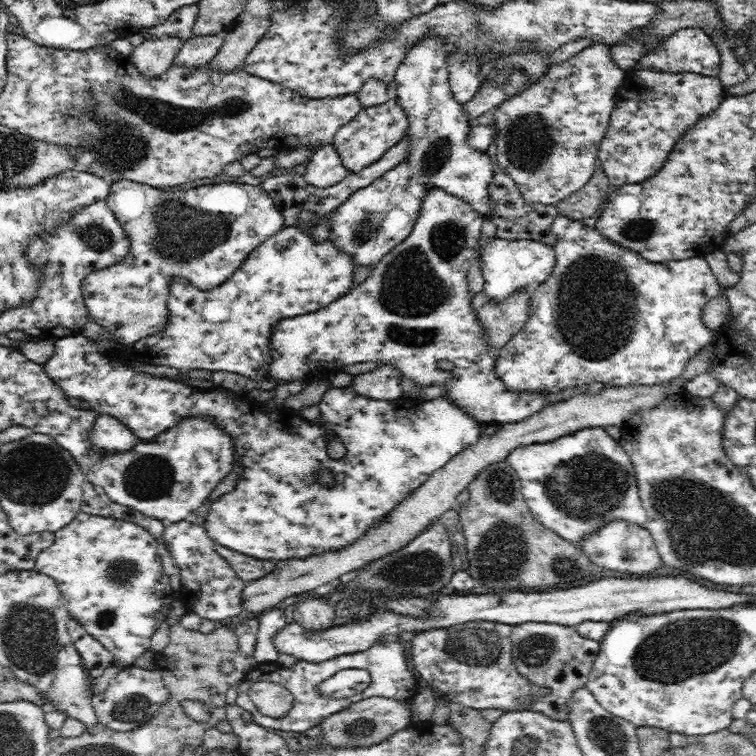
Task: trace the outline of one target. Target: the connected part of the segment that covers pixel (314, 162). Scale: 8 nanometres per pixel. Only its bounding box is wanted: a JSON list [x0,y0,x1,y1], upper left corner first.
[304,144,349,188]

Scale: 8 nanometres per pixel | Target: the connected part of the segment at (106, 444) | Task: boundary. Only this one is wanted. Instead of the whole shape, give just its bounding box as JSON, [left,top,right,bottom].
[91,414,139,452]

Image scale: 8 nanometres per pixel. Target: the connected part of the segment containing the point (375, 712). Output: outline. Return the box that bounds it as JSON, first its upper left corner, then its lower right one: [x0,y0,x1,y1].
[322,697,412,747]

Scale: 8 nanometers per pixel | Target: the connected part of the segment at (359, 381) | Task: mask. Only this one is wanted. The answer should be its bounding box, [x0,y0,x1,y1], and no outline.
[350,364,404,401]

